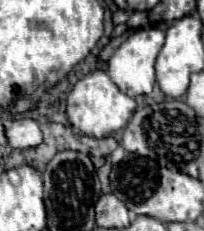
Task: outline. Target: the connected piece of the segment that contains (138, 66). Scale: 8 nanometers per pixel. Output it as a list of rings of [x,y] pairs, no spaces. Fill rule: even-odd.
[[[159,27],[151,29],[137,29],[109,59],[109,77],[115,81],[115,85],[127,93],[129,97],[139,97],[139,95],[149,95],[155,85],[155,59],[163,47],[165,33]]]

